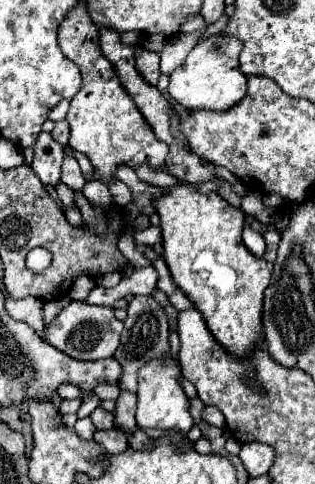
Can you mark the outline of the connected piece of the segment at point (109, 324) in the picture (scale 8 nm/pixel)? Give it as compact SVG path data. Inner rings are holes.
M72 301L68 307L64 307L64 311L60 311L60 315L52 321L52 325L44 329L44 339L52 347L56 347L66 355L72 355L74 359L98 361L98 359L108 359L116 353L120 345L120 333L122 333L122 321L114 317L112 307Z

